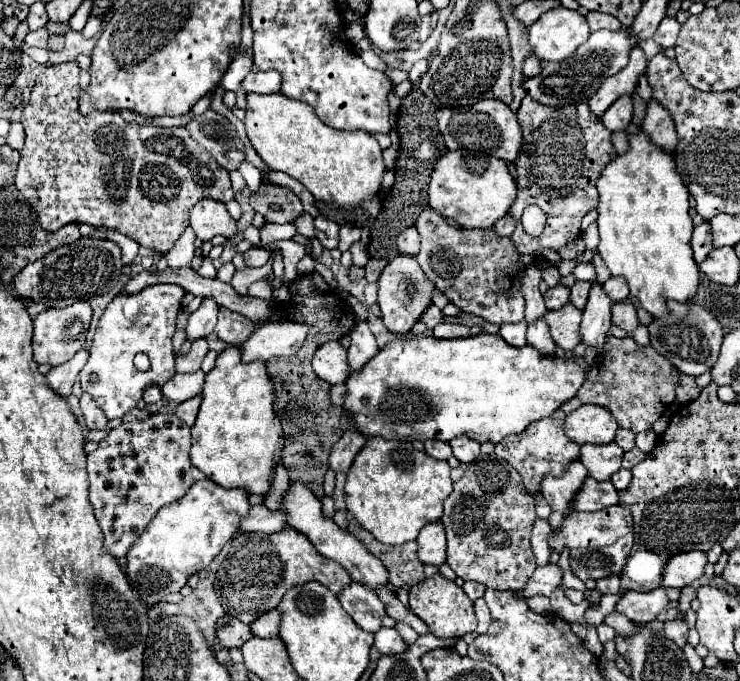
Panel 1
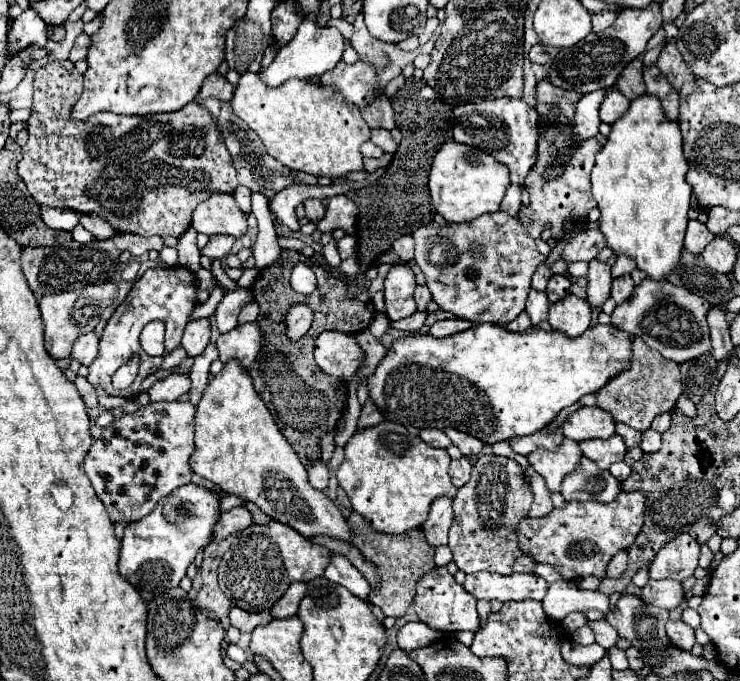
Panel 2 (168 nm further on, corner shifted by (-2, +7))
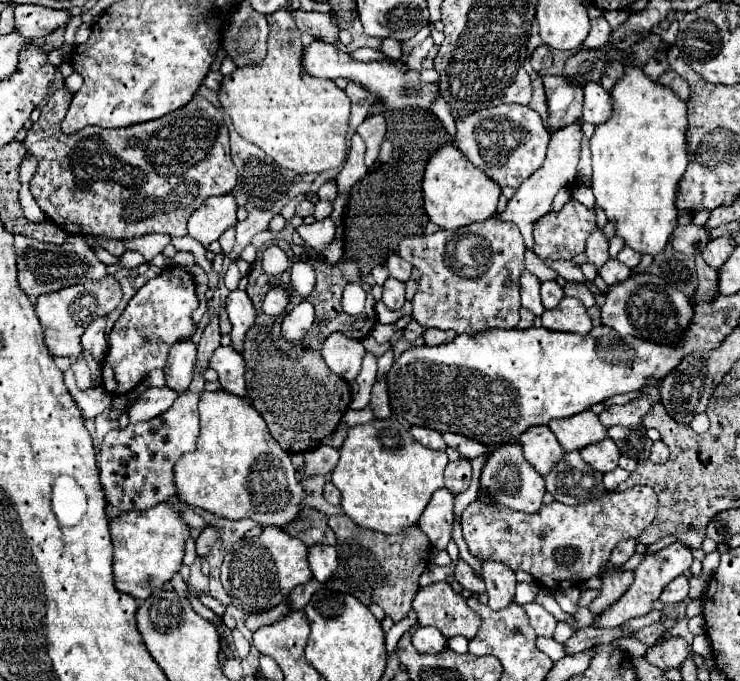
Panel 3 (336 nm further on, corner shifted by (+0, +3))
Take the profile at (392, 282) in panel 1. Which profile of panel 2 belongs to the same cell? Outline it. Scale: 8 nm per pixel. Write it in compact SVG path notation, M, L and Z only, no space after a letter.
M393 264L385 278L385 314L389 320L401 320L411 316L417 306L413 290L417 288L415 272L409 264Z

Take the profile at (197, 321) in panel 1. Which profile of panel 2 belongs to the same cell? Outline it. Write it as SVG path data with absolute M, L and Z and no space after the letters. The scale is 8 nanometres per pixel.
M209 318L191 320L185 328L181 344L183 344L183 348L187 350L189 356L199 356L205 350L205 346L209 344L209 336L211 336Z

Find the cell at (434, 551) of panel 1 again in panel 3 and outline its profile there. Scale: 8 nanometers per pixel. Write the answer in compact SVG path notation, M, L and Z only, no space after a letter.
M439 488L419 518L419 528L429 536L437 550L445 550L453 532L453 494Z

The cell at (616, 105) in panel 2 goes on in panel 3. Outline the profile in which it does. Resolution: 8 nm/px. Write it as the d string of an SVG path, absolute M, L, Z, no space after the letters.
M585 84L583 88L585 104L583 104L583 120L591 124L601 124L611 116L611 98L609 92L603 90L599 84Z

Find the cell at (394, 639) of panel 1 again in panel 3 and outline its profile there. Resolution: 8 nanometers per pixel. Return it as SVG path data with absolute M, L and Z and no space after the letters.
M419 628L413 636L413 646L419 652L439 654L447 648L447 638L441 636L441 632L437 632L437 628Z

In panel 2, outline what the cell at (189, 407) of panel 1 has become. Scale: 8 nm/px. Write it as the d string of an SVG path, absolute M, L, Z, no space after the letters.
M207 344L205 352L195 358L195 364L193 364L191 374L189 374L191 380L193 380L191 390L189 390L189 402L191 402L193 406L197 406L199 400L201 400L201 396L203 396L203 390L205 390L205 386L207 386L209 366L211 366L213 360L217 360L217 348L215 348L215 344Z

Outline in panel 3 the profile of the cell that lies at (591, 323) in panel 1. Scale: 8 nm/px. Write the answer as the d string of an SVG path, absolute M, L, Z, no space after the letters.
M597 228L595 232L589 234L585 256L589 262L593 262L597 268L601 268L601 264L605 264L605 260L609 258L607 248L609 248L609 238Z

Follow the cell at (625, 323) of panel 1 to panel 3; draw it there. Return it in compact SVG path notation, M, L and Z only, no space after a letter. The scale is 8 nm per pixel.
M609 258L601 268L599 268L599 276L605 280L607 286L627 280L631 276L631 268L625 268L625 264L617 262L615 258Z

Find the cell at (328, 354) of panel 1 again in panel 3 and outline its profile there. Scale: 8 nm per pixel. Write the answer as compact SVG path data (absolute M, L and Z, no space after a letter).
M333 332L325 342L323 342L323 358L327 366L345 378L347 382L355 380L359 370L361 370L361 360L365 356L365 348L361 340L347 338L343 334Z

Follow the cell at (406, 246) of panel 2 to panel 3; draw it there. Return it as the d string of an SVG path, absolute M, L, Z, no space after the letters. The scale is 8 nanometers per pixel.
M397 254L389 256L387 268L389 268L389 274L391 274L393 278L401 280L401 282L407 282L409 276L411 276L411 264L405 262L405 260L403 260L401 256L397 256Z

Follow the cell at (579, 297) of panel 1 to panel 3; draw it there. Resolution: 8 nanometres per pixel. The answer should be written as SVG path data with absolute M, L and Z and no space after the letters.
M567 282L565 288L563 288L563 292L565 292L565 296L579 298L585 308L595 306L595 298L593 298L593 294L587 290L587 286L583 282Z

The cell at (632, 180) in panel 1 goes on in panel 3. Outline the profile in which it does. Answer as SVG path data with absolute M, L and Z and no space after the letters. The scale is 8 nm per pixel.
M627 56L625 58L625 72L623 76L617 80L617 84L609 90L611 94L611 100L613 100L613 114L607 122L595 126L595 132L593 136L589 138L589 144L591 144L591 158L593 158L593 194L595 194L595 200L597 204L605 210L607 218L609 220L615 220L617 224L617 236L625 238L625 244L631 246L633 250L641 252L641 254L651 254L651 256L657 256L659 252L663 252L663 248L667 246L669 242L669 236L673 234L673 230L677 228L677 208L675 208L675 196L677 196L677 182L681 180L685 168L687 168L687 140L685 140L685 132L687 132L687 104L675 96L675 92L671 88L665 88L653 80L649 80L649 76L643 74L643 66L639 64L633 64L631 62L633 56Z

